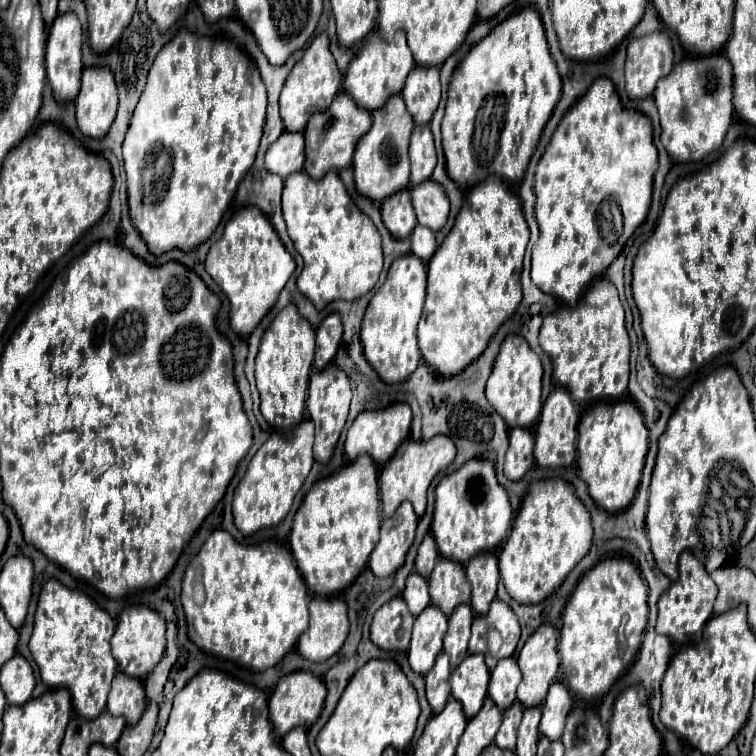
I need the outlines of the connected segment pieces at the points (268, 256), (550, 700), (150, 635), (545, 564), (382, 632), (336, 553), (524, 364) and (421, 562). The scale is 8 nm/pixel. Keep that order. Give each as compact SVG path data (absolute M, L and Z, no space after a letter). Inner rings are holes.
M244 207L226 223L222 237L208 251L204 267L230 303L228 319L232 331L238 335L250 335L276 303L280 291L294 273L296 263L282 245L268 217L258 207Z
M552 683L546 695L546 701L542 703L542 719L540 719L540 735L548 737L550 741L556 741L562 737L564 721L572 709L572 697L562 683Z
M146 605L126 607L120 613L116 633L112 635L112 655L118 663L118 669L130 677L144 679L146 673L150 673L150 669L154 669L154 665L158 665L158 661L162 659L162 653L166 649L164 633L166 633L166 621L156 609Z
M544 479L530 485L500 553L500 577L508 593L520 603L538 603L562 585L566 575L590 551L592 525L574 487L562 479Z
M402 597L384 603L372 619L372 643L384 651L406 651L410 645L414 615L406 609Z
M362 455L328 479L316 481L304 497L290 533L290 549L308 589L322 597L348 589L366 567L378 543L380 525L378 471L372 457Z
M508 335L500 347L492 375L488 379L486 397L488 397L490 405L494 405L494 409L498 409L498 413L502 413L502 419L506 421L506 425L510 429L512 427L530 429L538 421L538 415L542 411L540 389L542 389L540 357L530 349L530 345L526 345L524 337Z
M428 533L422 541L422 545L418 547L418 555L416 555L416 571L422 575L422 577L430 577L436 561L438 561L438 547L436 547L436 541L434 537Z

